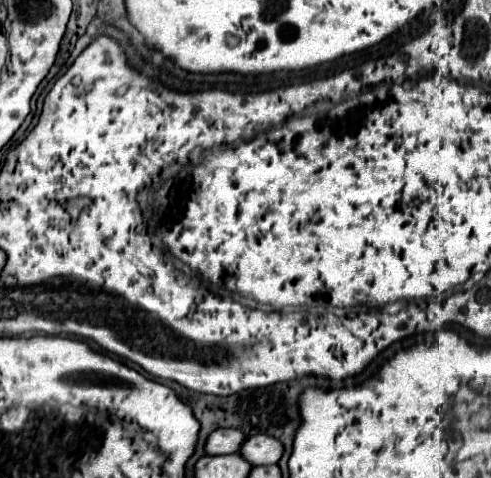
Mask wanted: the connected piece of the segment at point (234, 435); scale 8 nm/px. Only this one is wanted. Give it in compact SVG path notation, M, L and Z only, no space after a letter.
M215 429L205 441L205 453L207 455L237 453L243 439L245 439L245 435L237 429Z

